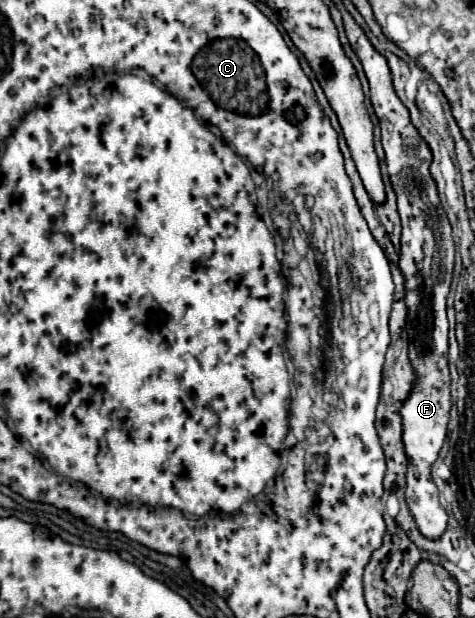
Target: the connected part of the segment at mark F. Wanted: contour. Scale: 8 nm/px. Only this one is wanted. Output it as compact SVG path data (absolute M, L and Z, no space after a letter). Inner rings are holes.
M344 18L346 36L352 50L362 62L366 78L370 82L370 102L380 122L382 146L386 152L386 164L390 182L396 192L398 214L402 220L400 236L400 262L398 268L406 282L406 330L410 338L408 360L414 370L414 386L408 398L402 402L402 442L408 456L406 470L406 504L418 524L418 530L426 538L438 538L446 530L448 514L438 502L438 488L432 482L430 468L438 458L438 452L446 438L448 412L450 412L450 372L448 372L448 318L446 318L446 298L452 282L454 268L454 240L450 234L450 222L438 192L436 184L428 172L432 162L432 152L418 130L412 126L406 106L400 102L392 88L392 74L388 62L382 54L374 50L370 40L364 36L362 28L352 20ZM436 320L440 320L440 332L436 332Z

